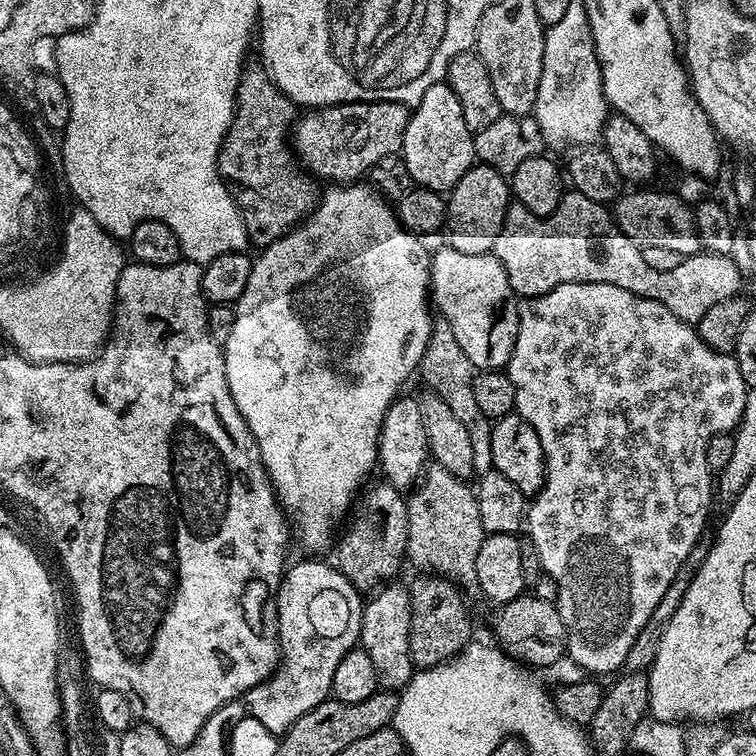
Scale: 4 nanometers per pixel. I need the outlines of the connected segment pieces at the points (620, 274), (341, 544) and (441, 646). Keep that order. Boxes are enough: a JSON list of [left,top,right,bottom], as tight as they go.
[[492,190,742,326],[334,482,408,594],[410,574,473,669]]

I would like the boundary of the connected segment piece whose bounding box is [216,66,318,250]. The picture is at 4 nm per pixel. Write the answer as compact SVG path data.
M248 66L241 72L236 102L236 114L224 136L216 164L220 175L234 186L236 204L244 214L249 245L257 244L257 249L263 250L292 231L312 211L318 191L312 185L313 177L298 167L297 157L290 147L290 133L298 119L297 105L272 83L263 67Z

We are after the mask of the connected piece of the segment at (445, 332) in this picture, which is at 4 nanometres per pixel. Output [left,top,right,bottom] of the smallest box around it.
[418,316,493,474]

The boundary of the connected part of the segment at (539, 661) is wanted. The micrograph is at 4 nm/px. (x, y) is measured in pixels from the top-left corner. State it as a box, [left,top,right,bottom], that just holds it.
[496,594,566,670]

